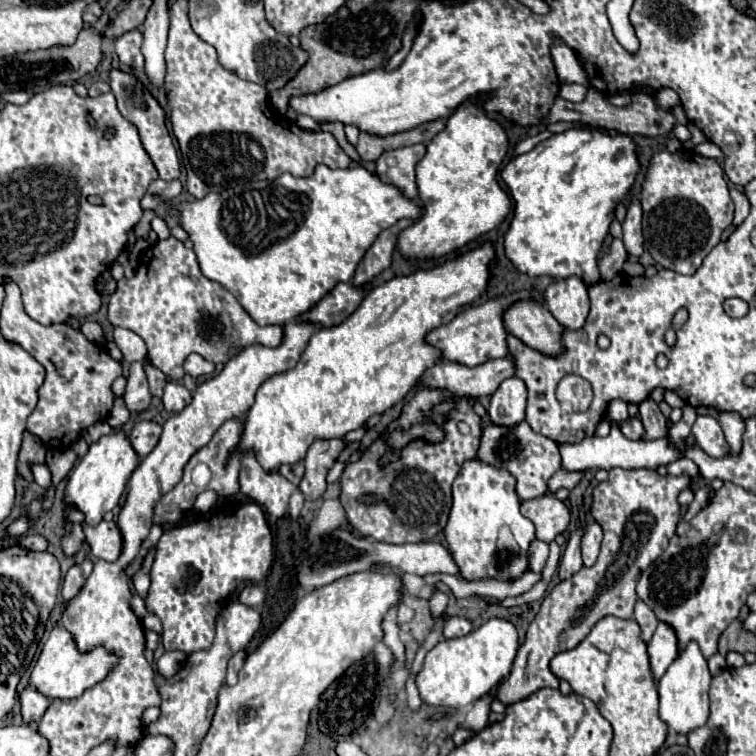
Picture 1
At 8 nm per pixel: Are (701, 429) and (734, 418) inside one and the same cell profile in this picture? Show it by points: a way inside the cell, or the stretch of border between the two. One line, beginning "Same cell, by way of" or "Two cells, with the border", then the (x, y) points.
Two cells, with the border (716, 417), (719, 421), (720, 427), (722, 428), (722, 431), (724, 432), (724, 437), (726, 438), (726, 441), (729, 445), (729, 456)

